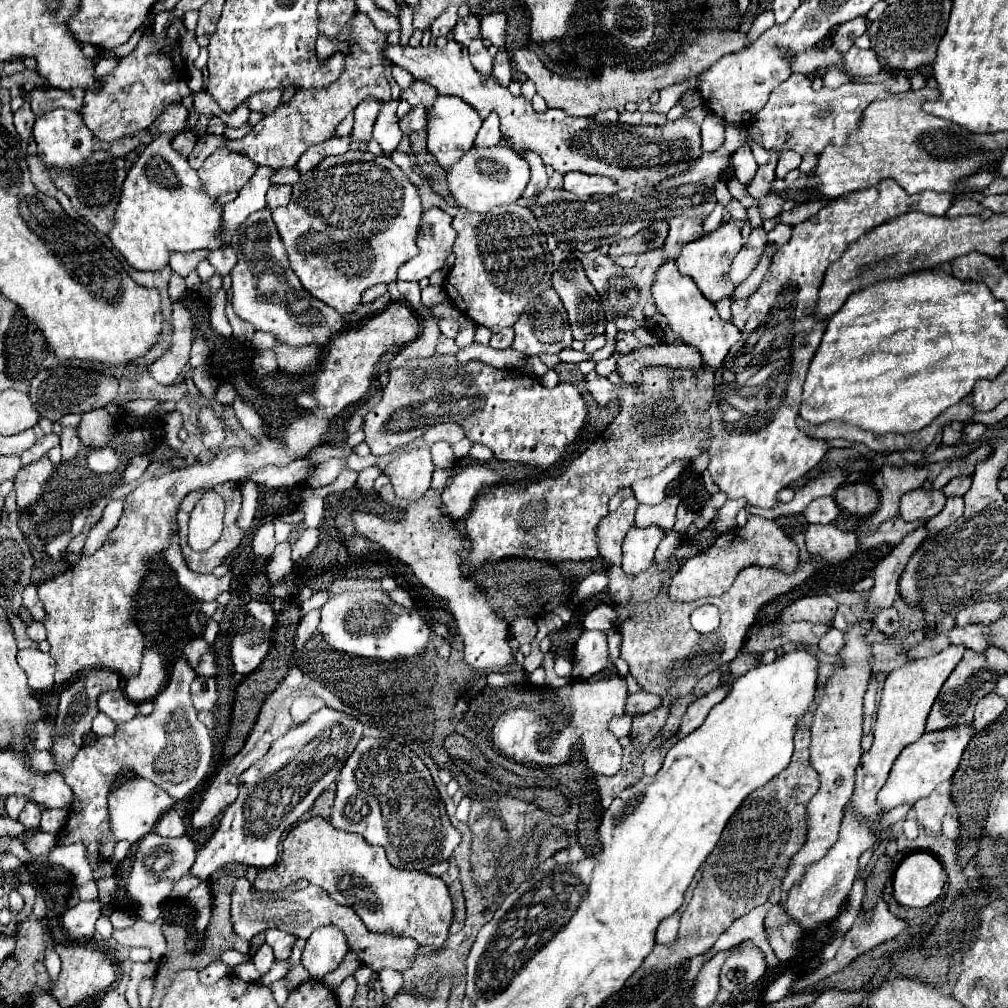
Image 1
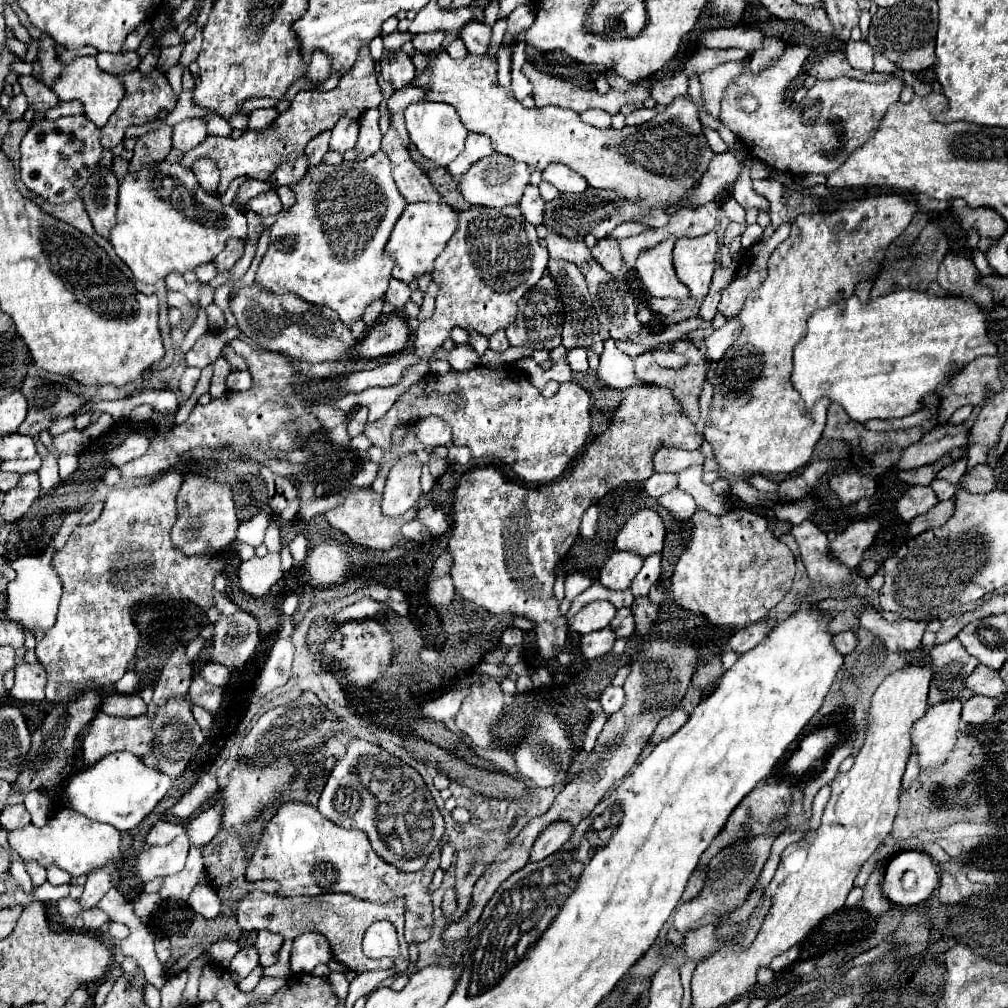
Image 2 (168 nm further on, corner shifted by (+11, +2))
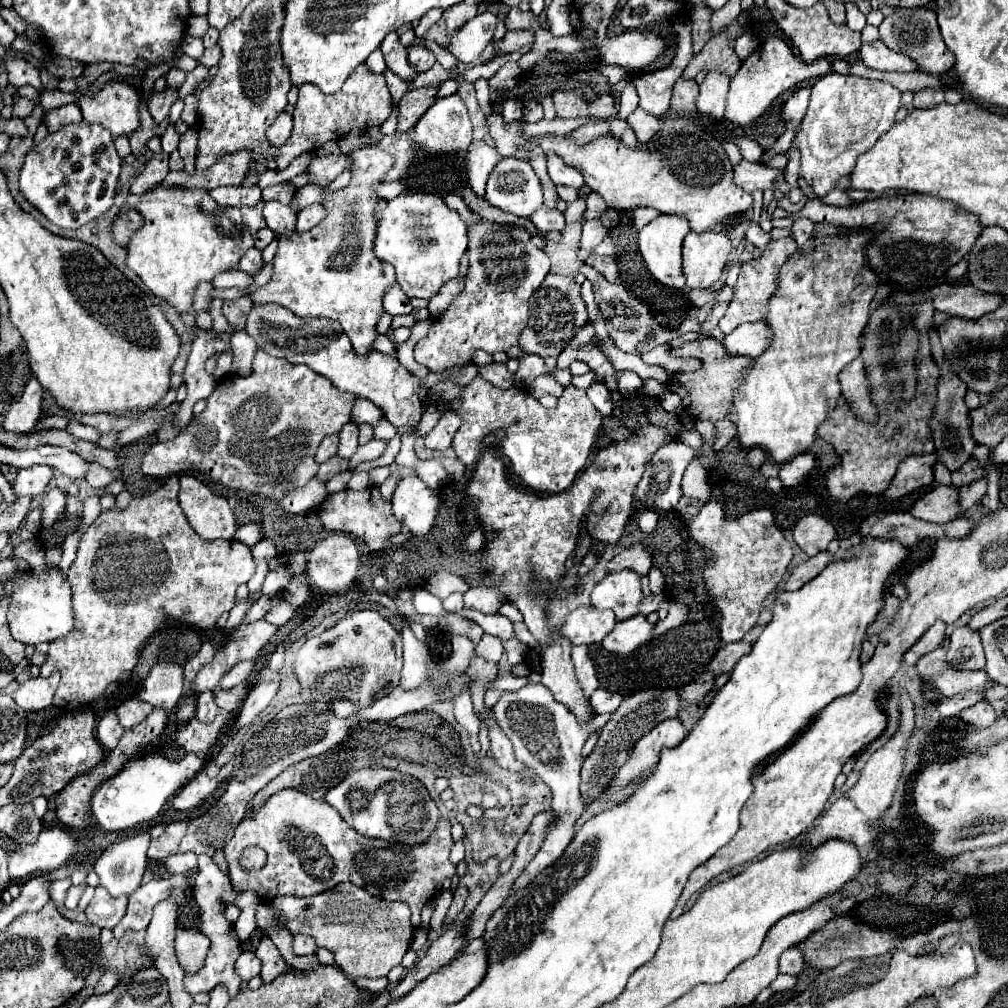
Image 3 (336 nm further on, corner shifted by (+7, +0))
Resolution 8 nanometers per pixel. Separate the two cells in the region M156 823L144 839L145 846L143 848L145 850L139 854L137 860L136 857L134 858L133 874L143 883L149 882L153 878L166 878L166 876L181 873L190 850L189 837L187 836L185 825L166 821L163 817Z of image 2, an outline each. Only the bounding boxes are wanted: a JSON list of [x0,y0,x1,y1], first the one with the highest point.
[[144,817,186,846],[133,833,190,883]]

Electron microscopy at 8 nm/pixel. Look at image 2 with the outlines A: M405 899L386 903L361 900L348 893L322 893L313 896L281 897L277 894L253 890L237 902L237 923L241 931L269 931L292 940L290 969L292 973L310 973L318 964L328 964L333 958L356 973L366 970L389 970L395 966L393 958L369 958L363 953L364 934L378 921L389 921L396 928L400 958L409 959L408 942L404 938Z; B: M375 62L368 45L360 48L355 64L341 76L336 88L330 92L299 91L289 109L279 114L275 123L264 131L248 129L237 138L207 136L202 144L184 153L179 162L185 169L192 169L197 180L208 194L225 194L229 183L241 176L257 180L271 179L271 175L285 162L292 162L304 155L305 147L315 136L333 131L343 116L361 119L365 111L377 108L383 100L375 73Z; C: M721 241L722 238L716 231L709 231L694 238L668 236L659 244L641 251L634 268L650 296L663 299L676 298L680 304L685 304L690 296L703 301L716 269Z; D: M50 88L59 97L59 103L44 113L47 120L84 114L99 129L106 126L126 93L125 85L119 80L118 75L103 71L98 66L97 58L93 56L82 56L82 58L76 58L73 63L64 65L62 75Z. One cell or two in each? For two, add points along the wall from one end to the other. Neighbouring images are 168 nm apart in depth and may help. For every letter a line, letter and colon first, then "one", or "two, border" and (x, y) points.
A: two, border (292, 941), (304, 931), (316, 931), (328, 942), (332, 957)
B: two, border (192, 168), (192, 165), (199, 158), (209, 158), (217, 167), (216, 192), (218, 194)
C: two, border (678, 238), (674, 242), (671, 252), (672, 264), (676, 277), (687, 288), (690, 295)
D: two, border (59, 101), (77, 100), (84, 113)

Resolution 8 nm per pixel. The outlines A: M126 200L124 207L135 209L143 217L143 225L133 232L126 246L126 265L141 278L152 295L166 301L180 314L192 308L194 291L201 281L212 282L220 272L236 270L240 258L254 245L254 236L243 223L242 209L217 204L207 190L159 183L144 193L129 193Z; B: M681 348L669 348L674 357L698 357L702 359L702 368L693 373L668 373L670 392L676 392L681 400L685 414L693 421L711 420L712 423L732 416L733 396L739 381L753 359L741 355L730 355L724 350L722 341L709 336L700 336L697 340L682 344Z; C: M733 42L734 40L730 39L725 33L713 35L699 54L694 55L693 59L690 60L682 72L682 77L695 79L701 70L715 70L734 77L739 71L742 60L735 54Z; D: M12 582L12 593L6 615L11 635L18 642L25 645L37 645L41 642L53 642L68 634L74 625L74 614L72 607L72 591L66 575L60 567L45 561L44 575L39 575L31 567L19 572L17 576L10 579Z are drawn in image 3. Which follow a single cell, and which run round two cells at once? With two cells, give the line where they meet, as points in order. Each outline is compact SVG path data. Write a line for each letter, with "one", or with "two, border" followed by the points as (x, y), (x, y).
A: one
B: one
C: one
D: one

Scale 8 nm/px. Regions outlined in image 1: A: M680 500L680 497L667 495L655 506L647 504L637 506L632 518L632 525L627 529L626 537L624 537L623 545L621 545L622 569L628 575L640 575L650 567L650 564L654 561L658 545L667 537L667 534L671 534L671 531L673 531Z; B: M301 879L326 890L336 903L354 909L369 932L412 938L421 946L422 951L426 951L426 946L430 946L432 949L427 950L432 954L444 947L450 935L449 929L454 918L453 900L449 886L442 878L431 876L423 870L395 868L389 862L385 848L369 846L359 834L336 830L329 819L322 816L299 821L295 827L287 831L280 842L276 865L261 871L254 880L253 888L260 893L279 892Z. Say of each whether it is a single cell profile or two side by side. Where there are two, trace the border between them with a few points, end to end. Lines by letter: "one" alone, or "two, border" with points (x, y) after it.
A: two, border (632, 524), (642, 527), (656, 524), (670, 531)
B: one

